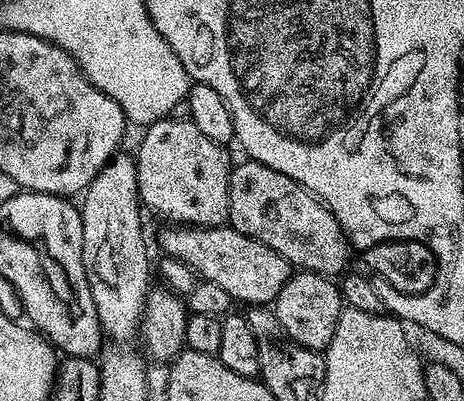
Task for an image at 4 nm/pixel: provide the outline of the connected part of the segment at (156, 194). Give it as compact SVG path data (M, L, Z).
M169 116L156 122L143 131L144 139L140 147L134 150L136 159L136 175L138 176L138 192L140 201L148 206L168 224L182 226L222 226L228 220L228 162L227 149L210 140L200 132L188 118Z

